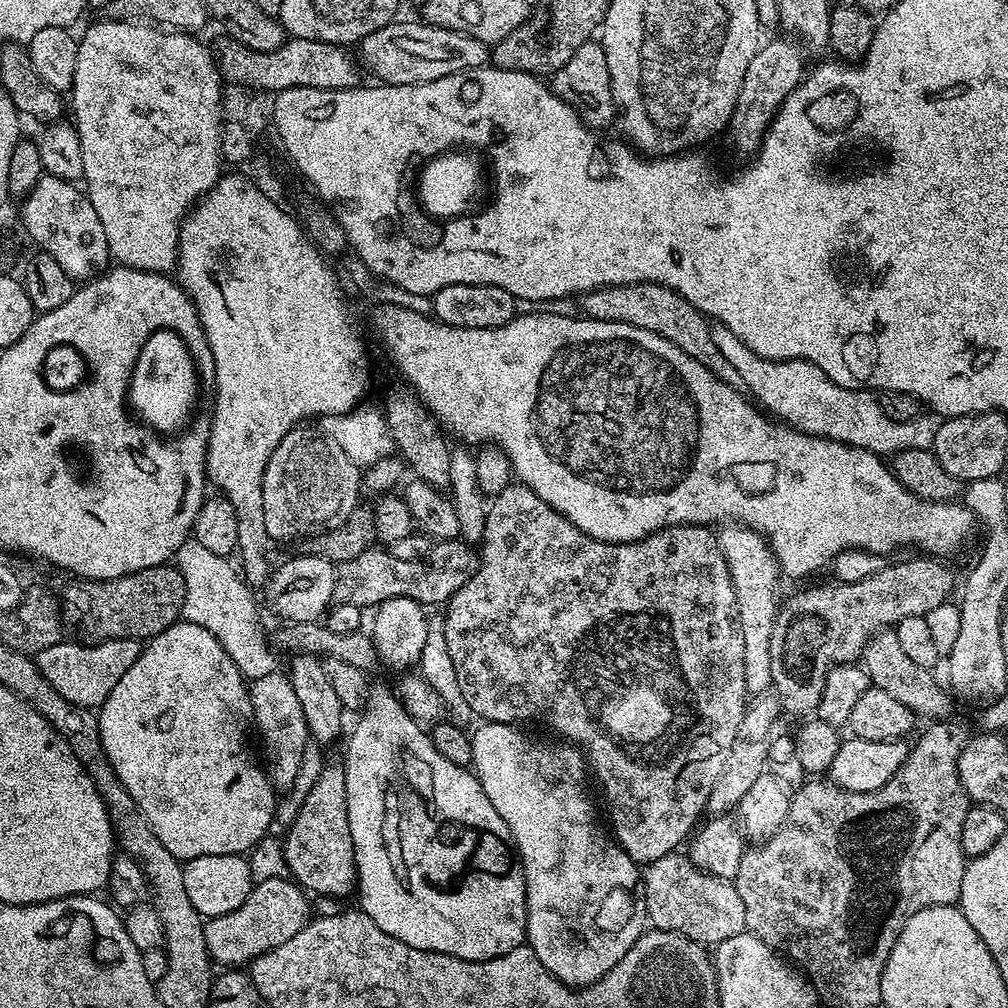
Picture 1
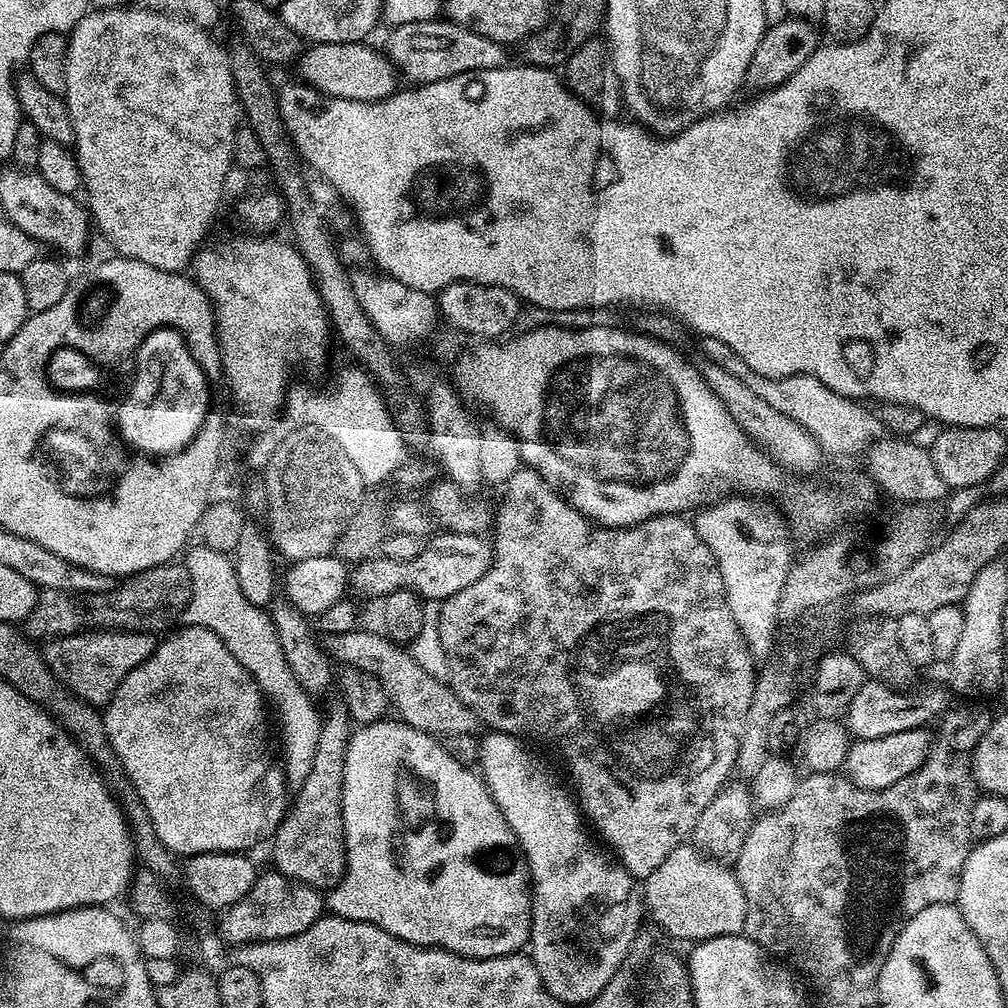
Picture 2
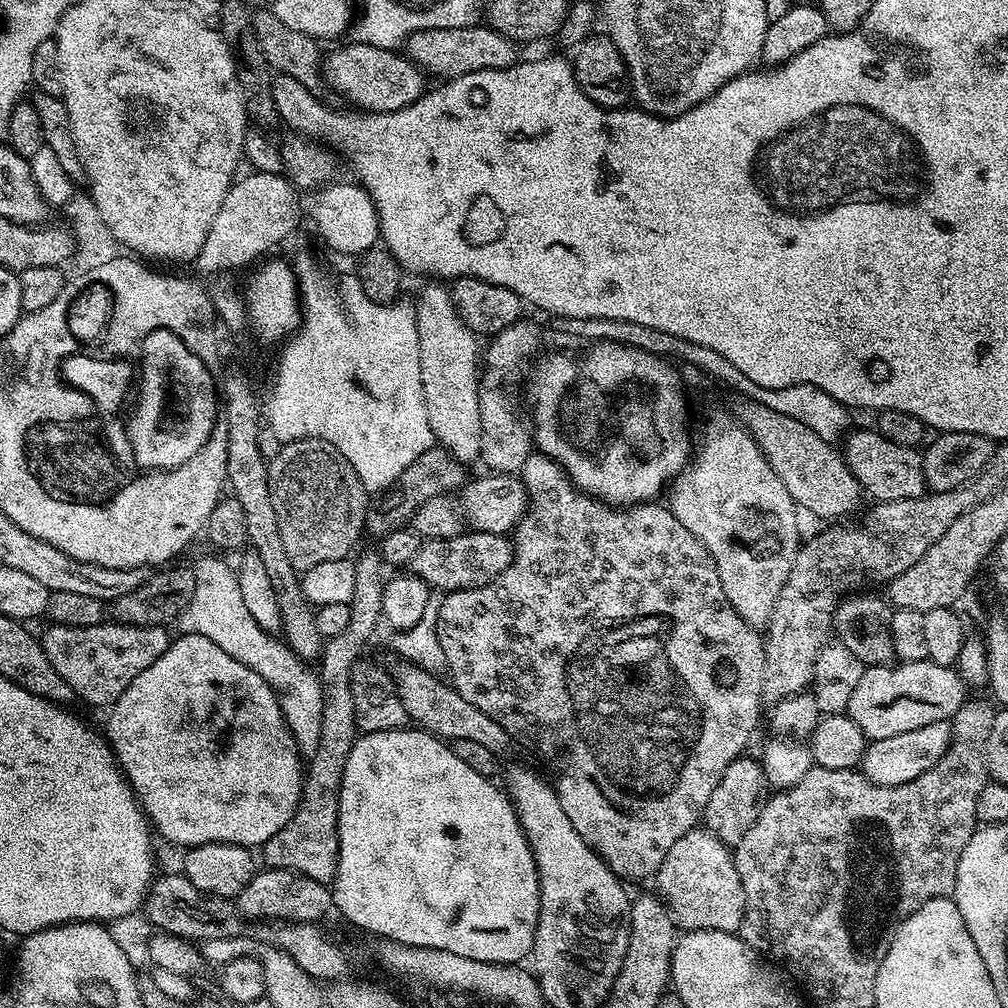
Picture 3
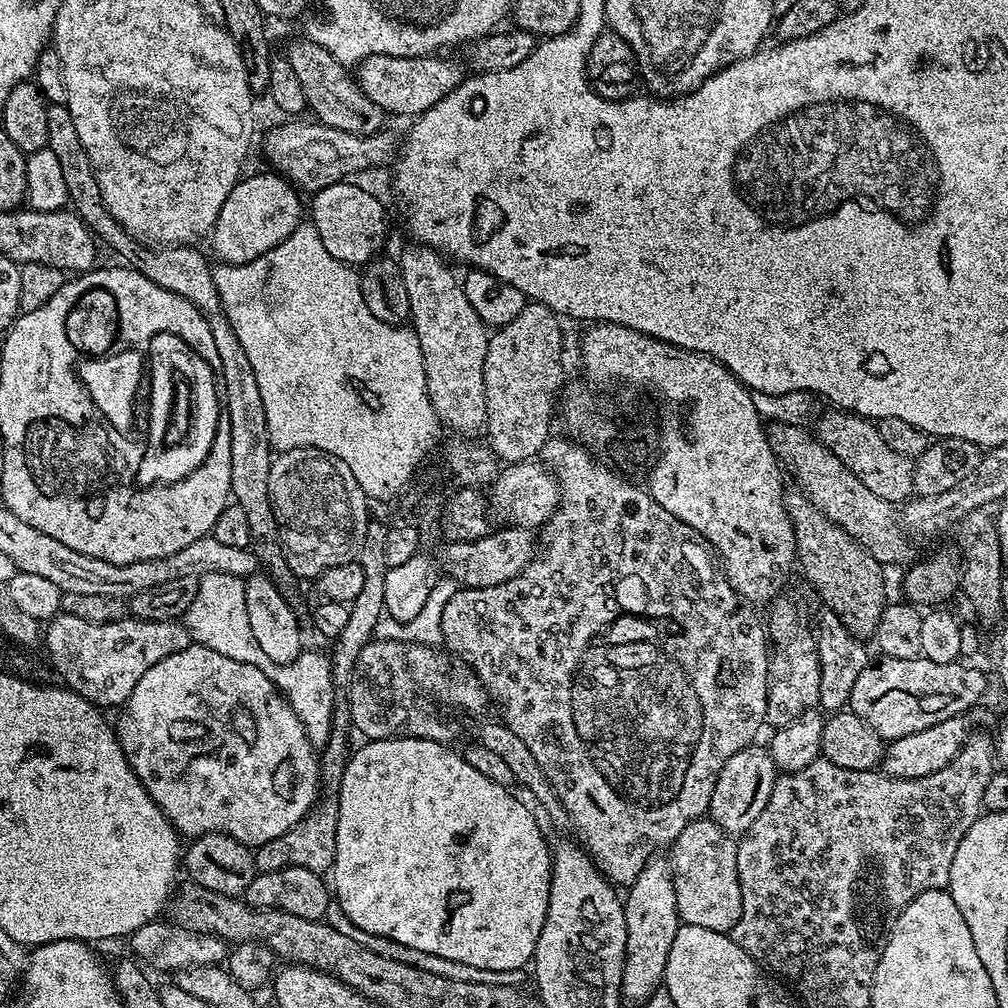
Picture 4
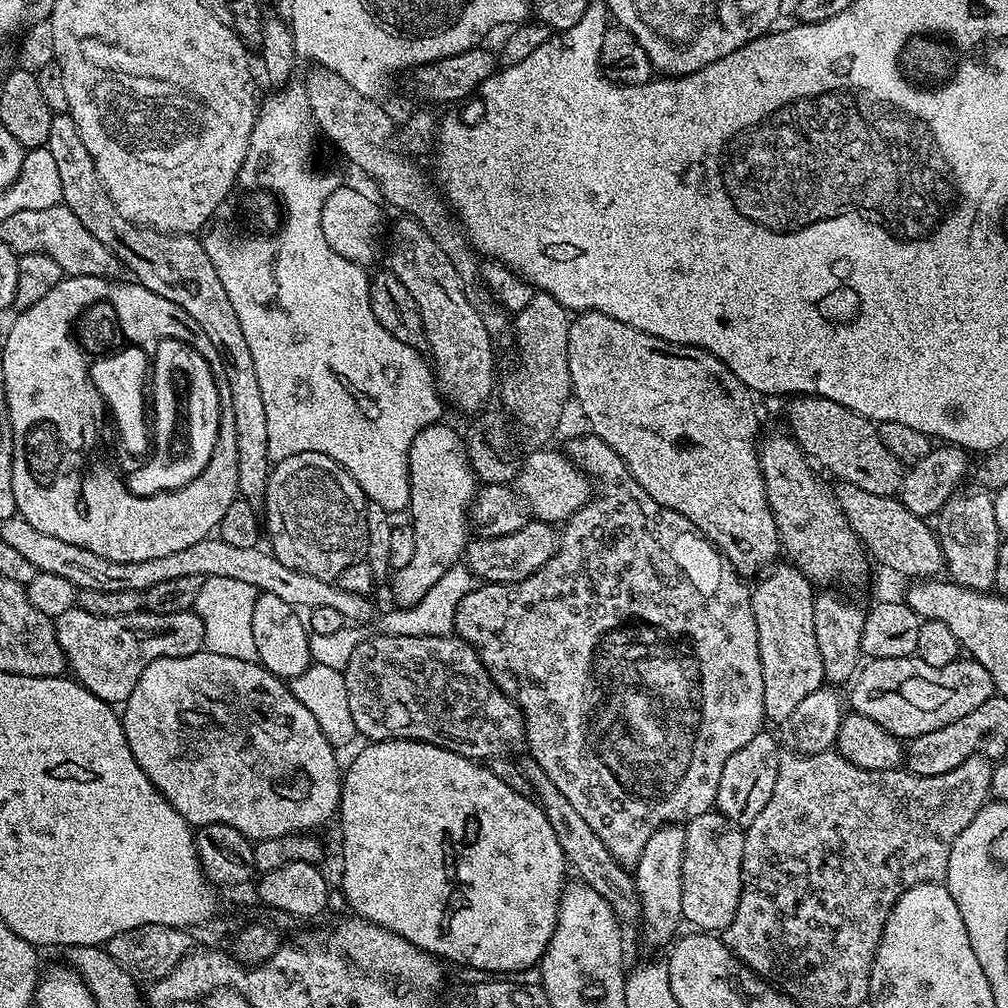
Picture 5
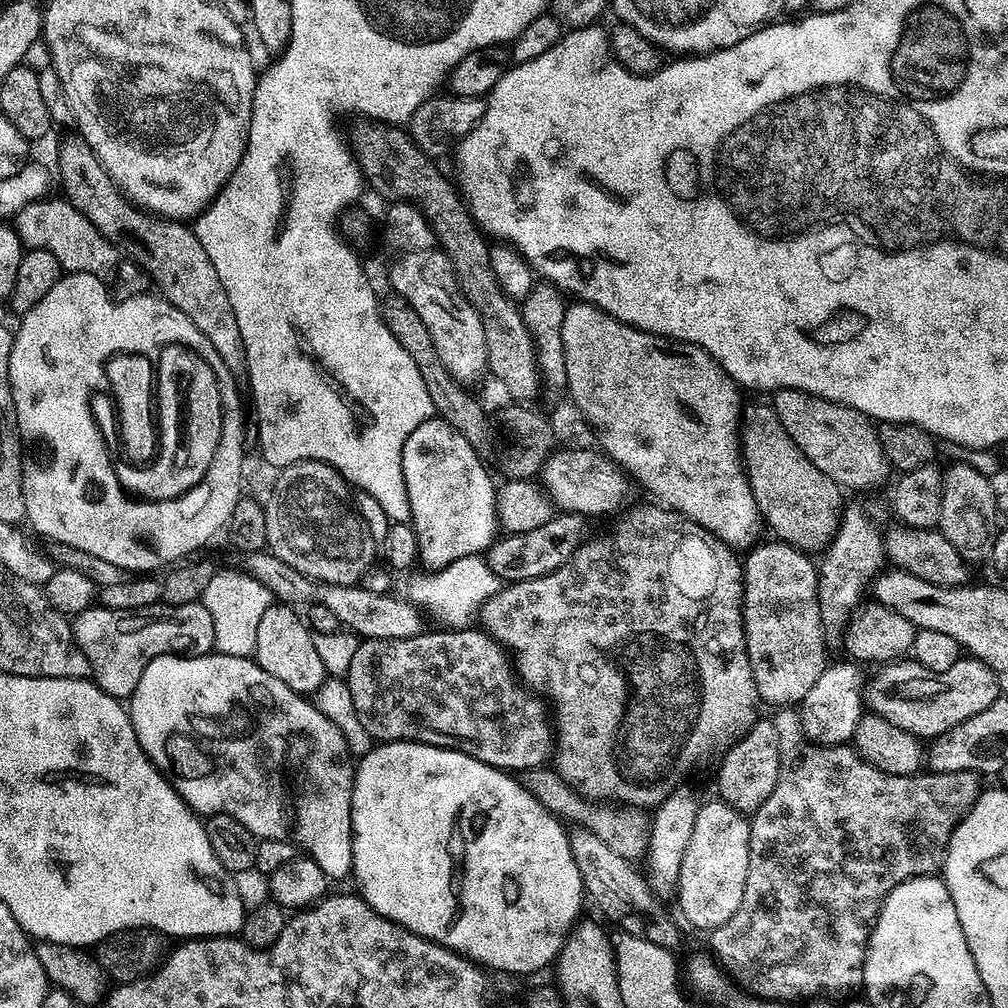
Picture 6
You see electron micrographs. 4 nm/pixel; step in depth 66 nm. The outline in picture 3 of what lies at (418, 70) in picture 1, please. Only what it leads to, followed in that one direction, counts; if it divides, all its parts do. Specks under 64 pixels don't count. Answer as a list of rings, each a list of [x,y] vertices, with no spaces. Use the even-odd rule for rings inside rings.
[[[487,26],[418,30],[406,41],[408,59],[429,77],[440,76],[436,78],[451,78],[478,70],[509,68],[511,64],[517,63],[516,48],[517,41],[506,38],[501,32],[495,32]]]

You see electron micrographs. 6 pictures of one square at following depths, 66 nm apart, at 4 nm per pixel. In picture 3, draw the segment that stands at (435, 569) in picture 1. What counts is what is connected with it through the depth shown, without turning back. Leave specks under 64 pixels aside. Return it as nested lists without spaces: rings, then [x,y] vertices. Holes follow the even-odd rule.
[[[465,530],[460,536],[446,538],[445,540],[425,539],[420,545],[418,554],[414,554],[410,565],[410,572],[413,576],[420,576],[428,583],[429,589],[440,591],[440,594],[449,592],[461,592],[463,588],[481,588],[489,584],[506,566],[510,566],[512,561],[512,541],[507,535],[499,536],[489,532],[477,532],[475,530]]]

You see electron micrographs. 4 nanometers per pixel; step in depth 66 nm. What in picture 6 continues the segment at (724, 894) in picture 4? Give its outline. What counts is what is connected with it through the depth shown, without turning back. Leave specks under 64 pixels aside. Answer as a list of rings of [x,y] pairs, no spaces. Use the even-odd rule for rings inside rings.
[[[713,798],[709,804],[701,803],[696,810],[694,818],[694,834],[690,834],[690,842],[686,846],[686,854],[682,854],[682,866],[678,874],[678,886],[676,887],[676,896],[680,900],[680,912],[693,924],[696,928],[705,928],[711,930],[722,926],[722,922],[730,922],[730,918],[734,918],[734,914],[738,914],[738,906],[742,906],[742,893],[746,891],[746,870],[750,870],[750,830],[748,825],[749,817],[743,812],[736,812],[731,806],[724,803],[719,798]]]

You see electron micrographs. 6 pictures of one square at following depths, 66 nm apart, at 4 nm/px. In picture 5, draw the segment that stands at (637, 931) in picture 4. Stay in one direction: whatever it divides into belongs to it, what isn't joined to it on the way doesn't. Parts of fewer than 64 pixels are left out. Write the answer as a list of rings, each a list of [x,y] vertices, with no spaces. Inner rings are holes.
[[[667,824],[666,827],[650,834],[650,842],[646,842],[646,846],[642,850],[642,858],[638,858],[636,863],[634,879],[640,899],[639,923],[644,924],[644,936],[652,944],[666,943],[665,945],[667,945],[681,931],[681,929],[679,930],[680,924],[682,925],[684,920],[682,914],[682,862],[684,861],[685,846],[684,828],[680,824]]]

